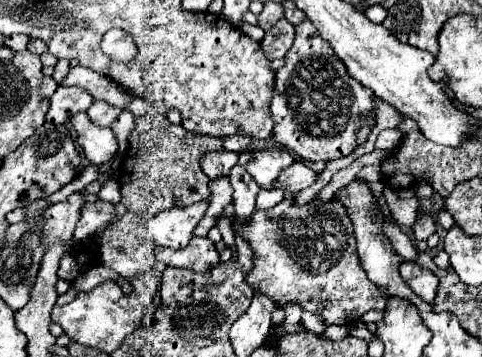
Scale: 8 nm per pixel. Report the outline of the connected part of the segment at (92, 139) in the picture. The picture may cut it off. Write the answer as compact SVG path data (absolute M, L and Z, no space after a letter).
M78 112L70 118L70 122L78 134L78 144L84 148L84 154L90 164L100 166L116 154L118 140L110 128L100 128L92 124L86 112Z

